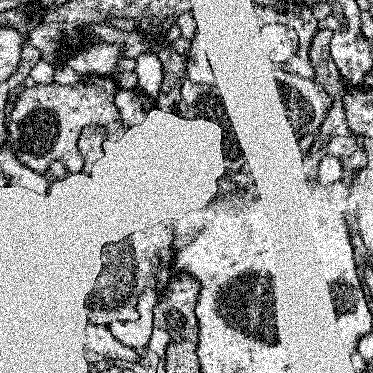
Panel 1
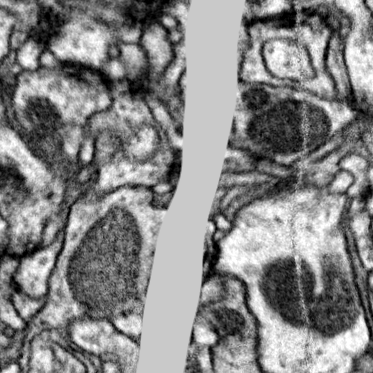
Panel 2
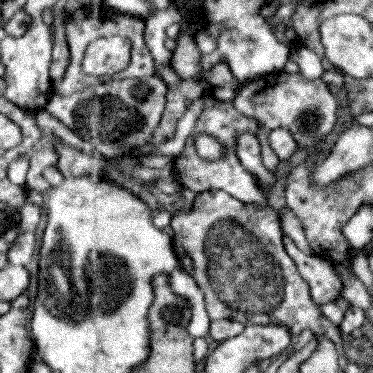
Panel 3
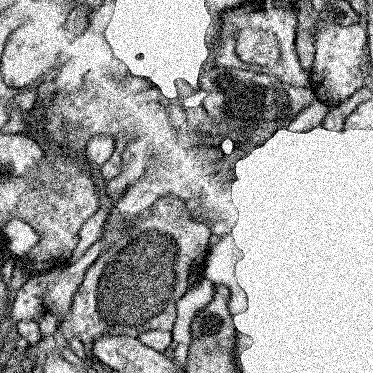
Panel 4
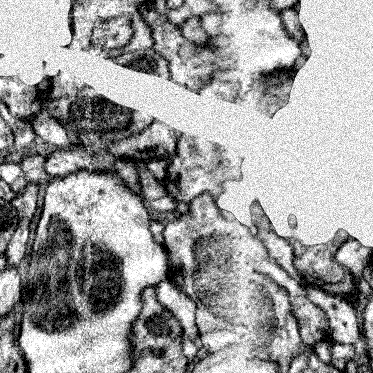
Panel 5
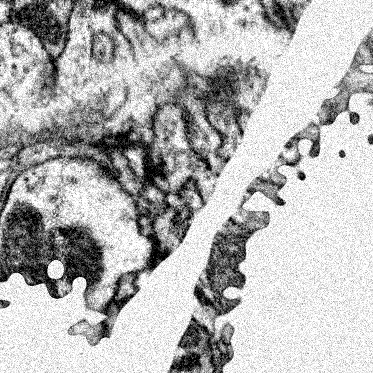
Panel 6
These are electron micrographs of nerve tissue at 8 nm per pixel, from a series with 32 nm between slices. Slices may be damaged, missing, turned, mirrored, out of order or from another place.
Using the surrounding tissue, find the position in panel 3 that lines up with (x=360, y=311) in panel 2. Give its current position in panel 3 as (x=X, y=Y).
(x=39, y=304)

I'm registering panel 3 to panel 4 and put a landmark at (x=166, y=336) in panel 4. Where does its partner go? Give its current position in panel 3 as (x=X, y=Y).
(x=214, y=326)

